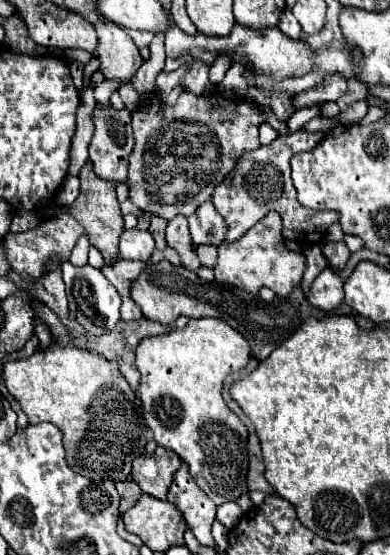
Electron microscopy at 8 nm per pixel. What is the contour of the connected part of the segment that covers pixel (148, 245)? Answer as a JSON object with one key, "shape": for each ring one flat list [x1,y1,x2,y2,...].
{"shape":[[129,229,129,231,123,231,123,235,121,235,119,251,121,251,123,259,147,263,155,251,155,241,149,231]]}

